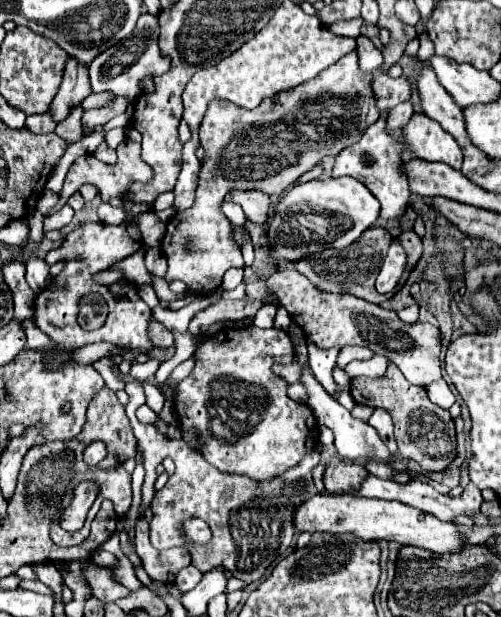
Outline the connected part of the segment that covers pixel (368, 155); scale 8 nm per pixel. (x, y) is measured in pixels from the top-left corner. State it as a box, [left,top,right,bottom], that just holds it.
[332,110,410,220]

